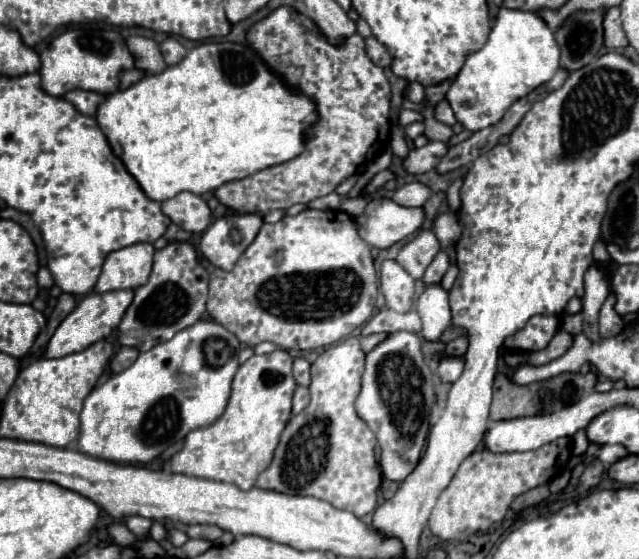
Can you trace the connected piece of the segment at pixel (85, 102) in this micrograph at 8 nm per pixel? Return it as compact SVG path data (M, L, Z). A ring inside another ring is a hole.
M71 90L63 96L65 100L69 100L71 104L75 104L75 108L87 116L95 116L97 112L97 106L105 100L103 94L97 94L97 92L87 92L87 90ZM91 102L93 102L93 112L91 112Z

